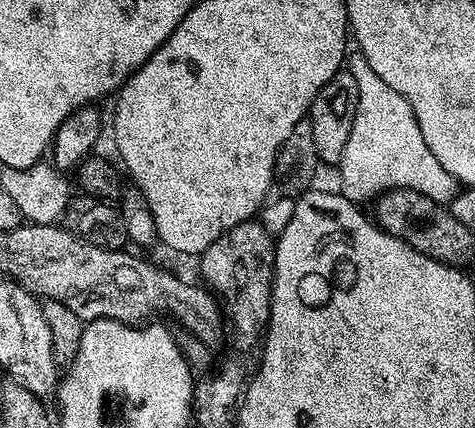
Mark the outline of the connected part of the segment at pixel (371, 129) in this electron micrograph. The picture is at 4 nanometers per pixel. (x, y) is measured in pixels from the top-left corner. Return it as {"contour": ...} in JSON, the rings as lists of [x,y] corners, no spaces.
{"contour":[[[360,51],[354,52],[352,57],[353,54],[347,61],[347,72],[355,75],[359,103],[339,166],[341,181],[346,189],[344,192],[350,198],[358,199],[376,198],[389,189],[414,189],[436,201],[448,202],[458,192],[459,182],[432,154],[420,131],[411,103],[407,103],[402,93],[389,87],[371,69],[371,63],[367,63]]]}

